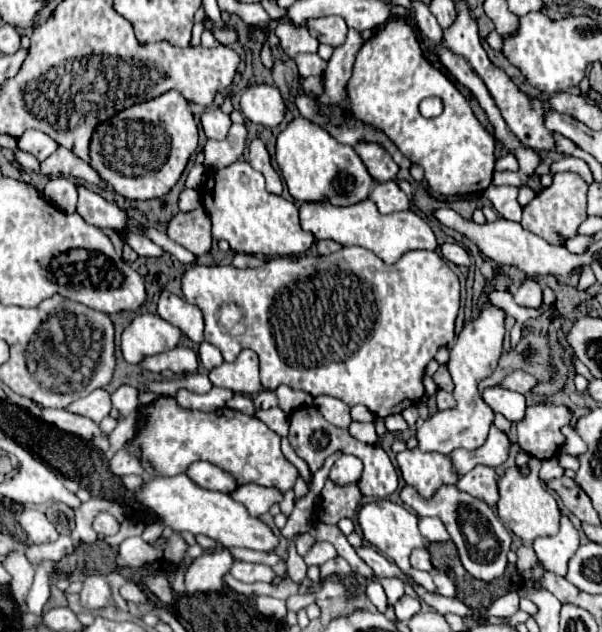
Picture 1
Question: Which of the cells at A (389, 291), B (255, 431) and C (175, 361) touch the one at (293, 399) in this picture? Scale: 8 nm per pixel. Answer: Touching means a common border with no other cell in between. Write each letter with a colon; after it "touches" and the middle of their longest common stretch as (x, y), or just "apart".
A: touches (295, 389)
B: apart
C: apart

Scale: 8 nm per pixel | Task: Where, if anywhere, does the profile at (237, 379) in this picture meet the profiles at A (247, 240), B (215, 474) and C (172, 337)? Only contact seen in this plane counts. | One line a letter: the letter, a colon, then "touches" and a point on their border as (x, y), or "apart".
A: apart
B: apart
C: apart

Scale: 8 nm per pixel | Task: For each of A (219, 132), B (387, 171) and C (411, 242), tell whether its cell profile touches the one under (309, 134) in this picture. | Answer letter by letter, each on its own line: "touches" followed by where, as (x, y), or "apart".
A: apart
B: touches (364, 164)
C: touches (333, 204)

